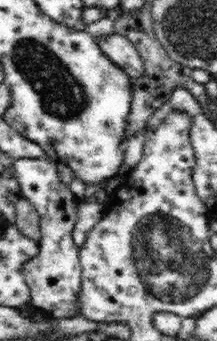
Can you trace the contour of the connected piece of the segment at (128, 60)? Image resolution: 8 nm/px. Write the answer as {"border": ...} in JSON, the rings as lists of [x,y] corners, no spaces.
{"border":[[[114,32],[111,35],[99,36],[96,40],[106,57],[119,65],[131,79],[143,76],[145,69],[141,55],[127,37]]]}

